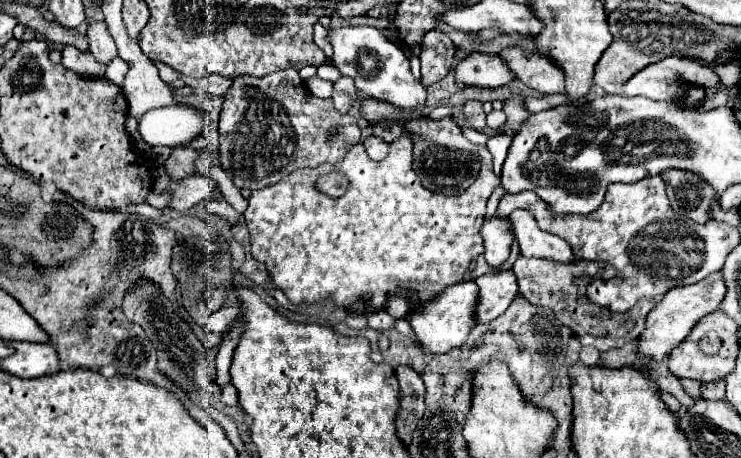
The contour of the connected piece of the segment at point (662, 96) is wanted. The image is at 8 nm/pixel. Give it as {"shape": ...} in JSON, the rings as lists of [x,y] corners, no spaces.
{"shape":[[[669,56],[661,62],[655,62],[649,68],[643,68],[641,72],[637,72],[637,76],[633,76],[633,80],[629,80],[629,84],[625,84],[625,96],[645,96],[651,100],[665,100],[665,102],[677,102],[683,98],[685,86],[687,84],[695,84],[699,88],[711,88],[719,84],[719,76],[713,72],[713,68],[699,64],[695,60],[689,58],[679,58],[679,56]]]}

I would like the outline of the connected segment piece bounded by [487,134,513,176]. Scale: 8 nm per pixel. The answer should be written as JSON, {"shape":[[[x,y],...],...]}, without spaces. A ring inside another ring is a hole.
{"shape":[[[499,134],[499,136],[491,136],[487,142],[487,148],[493,156],[493,166],[495,166],[497,176],[501,174],[501,166],[503,166],[503,160],[507,156],[507,148],[509,148],[511,140],[513,140],[513,134]]]}

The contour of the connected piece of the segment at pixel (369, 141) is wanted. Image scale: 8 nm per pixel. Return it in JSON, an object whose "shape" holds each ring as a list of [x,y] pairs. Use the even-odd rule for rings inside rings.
{"shape":[[[369,136],[369,138],[365,138],[363,146],[365,146],[365,152],[367,152],[373,160],[383,160],[383,158],[387,156],[387,152],[389,152],[389,144],[385,144],[379,136]]]}

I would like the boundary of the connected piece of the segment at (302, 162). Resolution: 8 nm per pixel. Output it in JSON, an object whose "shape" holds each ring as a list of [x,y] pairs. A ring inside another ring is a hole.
{"shape":[[[281,70],[273,72],[263,78],[251,78],[243,76],[241,80],[233,80],[231,90],[225,96],[225,104],[219,118],[219,142],[221,142],[221,166],[223,170],[235,180],[239,188],[247,190],[259,190],[265,186],[275,184],[281,180],[287,172],[293,172],[297,168],[315,168],[319,164],[335,164],[345,156],[345,152],[361,138],[361,130],[353,116],[341,114],[335,110],[333,100],[321,100],[313,96],[303,80],[299,78],[297,70]],[[335,128],[337,134],[329,136],[329,130]]]}

